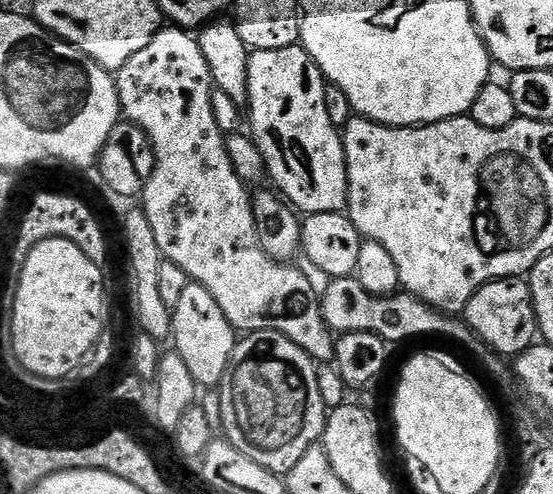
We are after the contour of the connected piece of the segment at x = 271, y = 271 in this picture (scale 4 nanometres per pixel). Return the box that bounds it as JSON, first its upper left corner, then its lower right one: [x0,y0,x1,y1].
[115,25,336,364]

